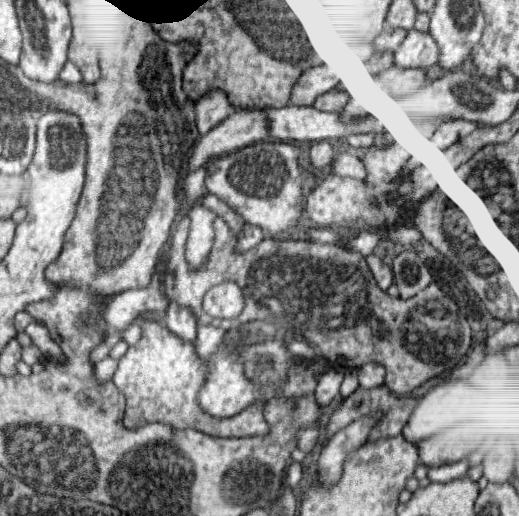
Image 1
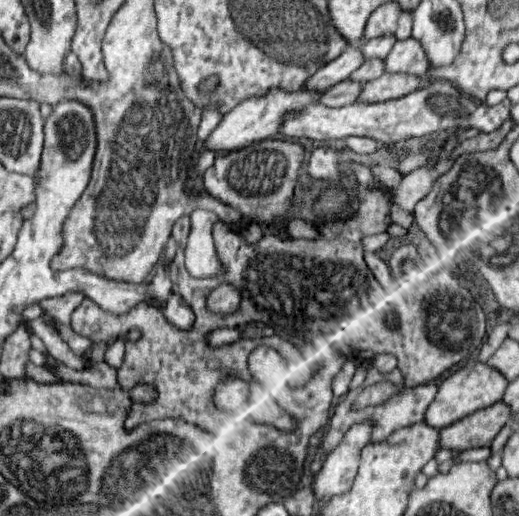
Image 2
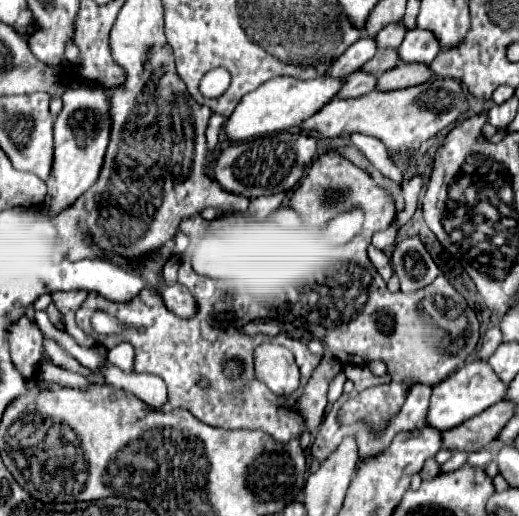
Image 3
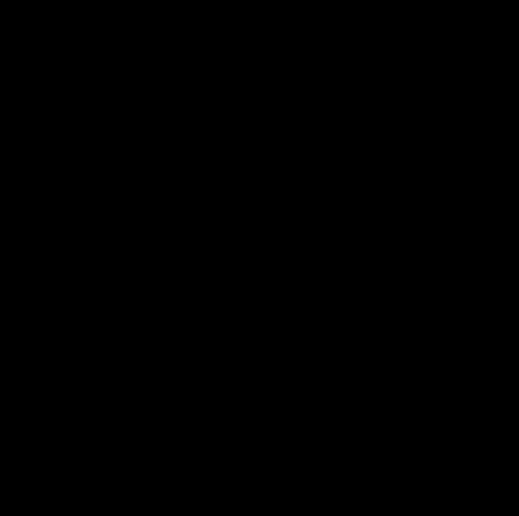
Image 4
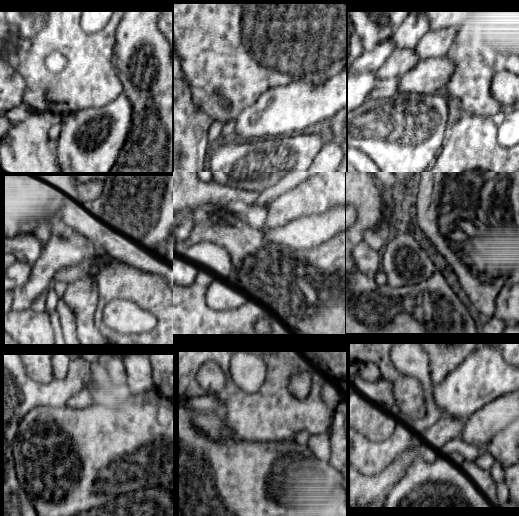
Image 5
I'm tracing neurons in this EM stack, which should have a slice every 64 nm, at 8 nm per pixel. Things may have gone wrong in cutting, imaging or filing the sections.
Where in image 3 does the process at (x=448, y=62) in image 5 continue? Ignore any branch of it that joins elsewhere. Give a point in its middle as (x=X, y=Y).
(x=405, y=76)

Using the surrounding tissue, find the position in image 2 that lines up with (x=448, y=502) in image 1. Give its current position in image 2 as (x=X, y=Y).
(x=464, y=490)

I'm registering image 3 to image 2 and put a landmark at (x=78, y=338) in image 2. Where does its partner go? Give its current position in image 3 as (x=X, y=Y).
(x=84, y=334)

